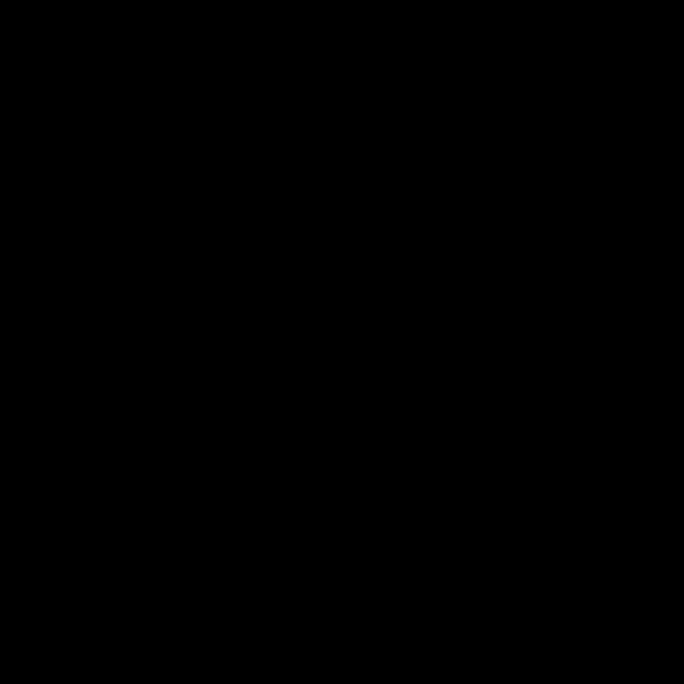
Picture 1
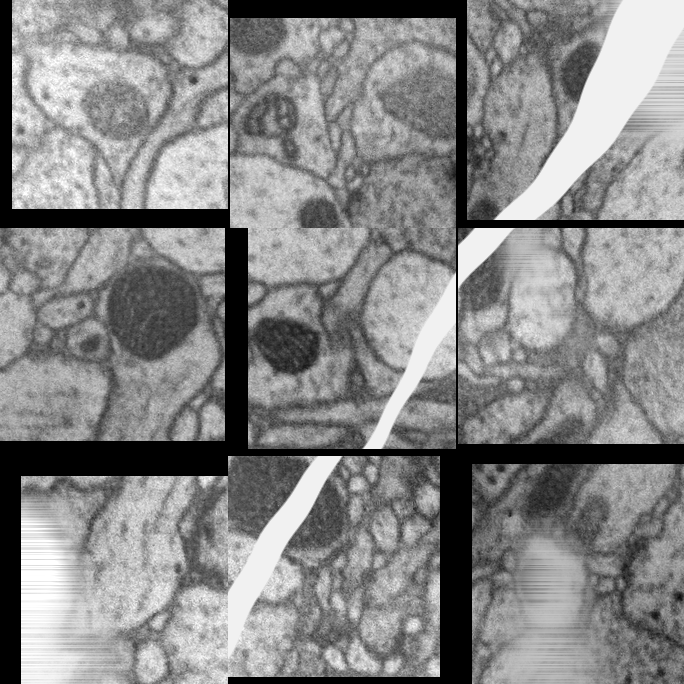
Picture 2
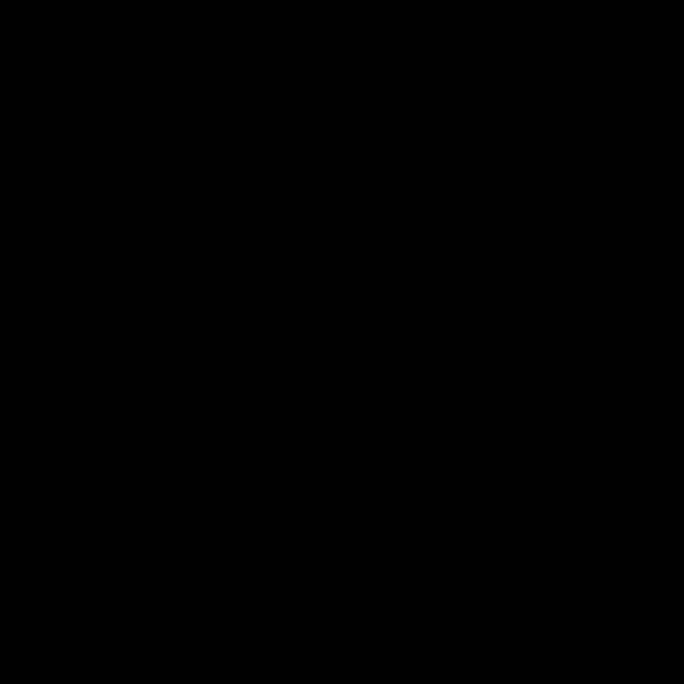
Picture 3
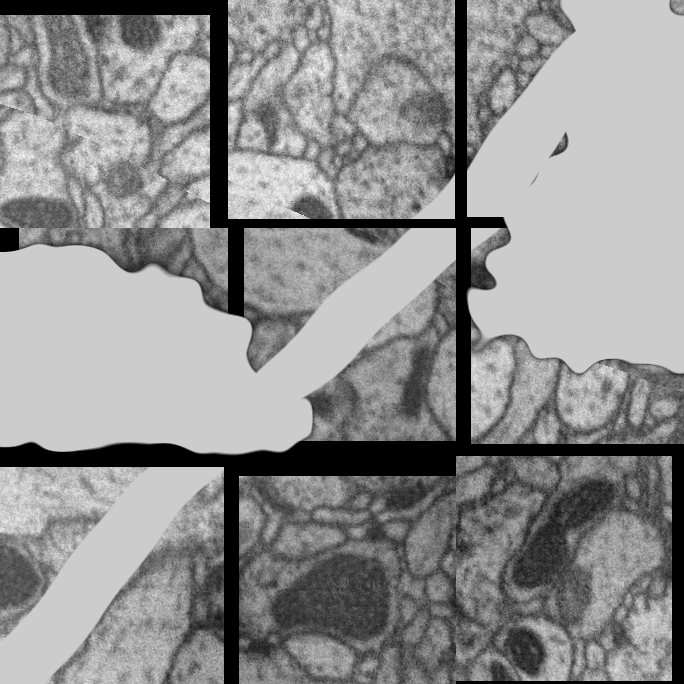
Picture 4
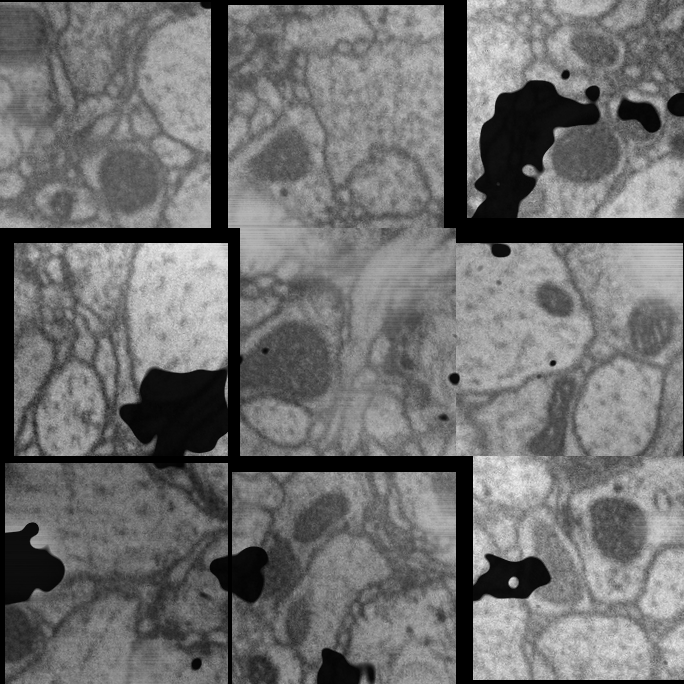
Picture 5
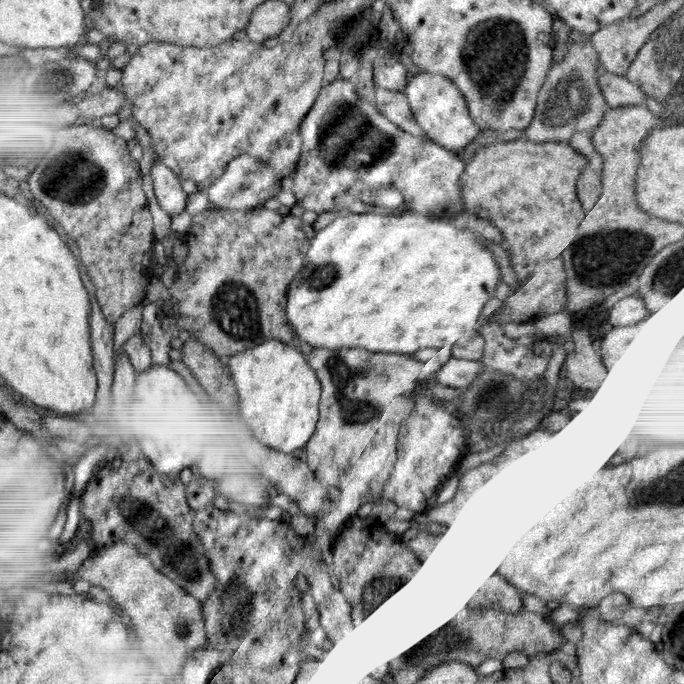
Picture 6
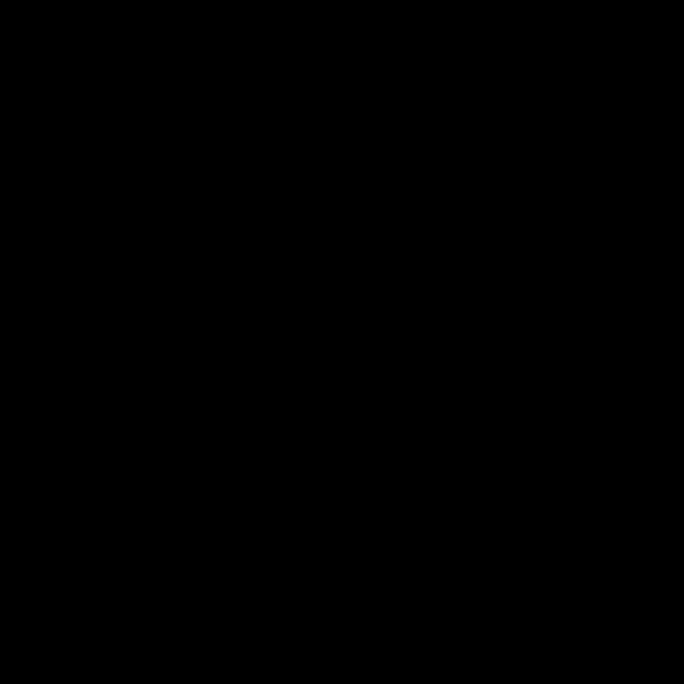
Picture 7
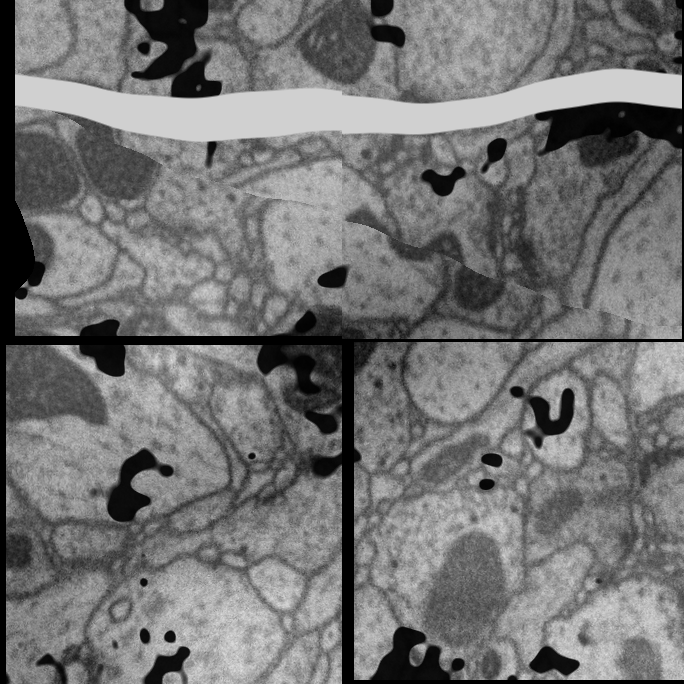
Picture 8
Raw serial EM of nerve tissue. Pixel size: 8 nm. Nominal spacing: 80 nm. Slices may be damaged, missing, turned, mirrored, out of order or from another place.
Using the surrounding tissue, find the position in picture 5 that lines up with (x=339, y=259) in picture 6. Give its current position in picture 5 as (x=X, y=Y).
(x=547, y=286)

